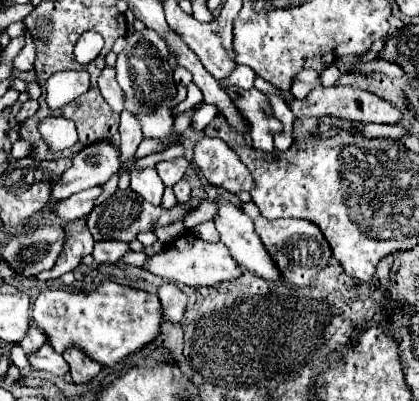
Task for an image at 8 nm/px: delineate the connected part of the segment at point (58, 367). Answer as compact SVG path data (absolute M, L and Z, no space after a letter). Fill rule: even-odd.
M44 344L34 356L28 356L28 360L30 360L30 366L34 366L36 370L44 370L60 378L64 378L70 372L70 366L64 360L64 356L58 354L50 344Z

